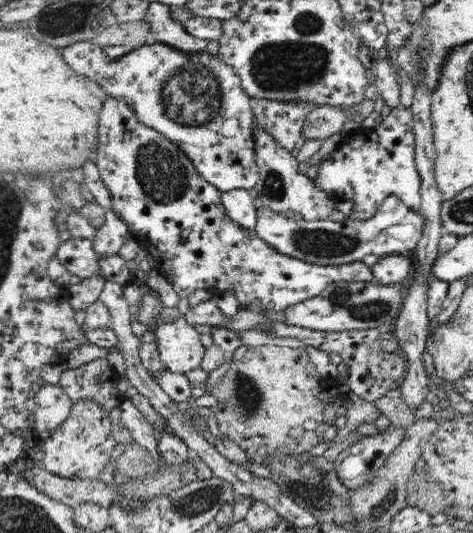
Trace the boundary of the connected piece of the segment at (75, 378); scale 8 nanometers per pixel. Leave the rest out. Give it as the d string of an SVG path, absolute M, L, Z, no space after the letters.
M81 355L76 358L75 363L70 368L62 372L59 384L72 402L82 399L93 399L98 404L101 404L105 411L111 411L113 408L119 407L124 400L121 398L116 386L120 378L121 375L111 367L111 363L107 361L107 358L89 360L85 355Z

